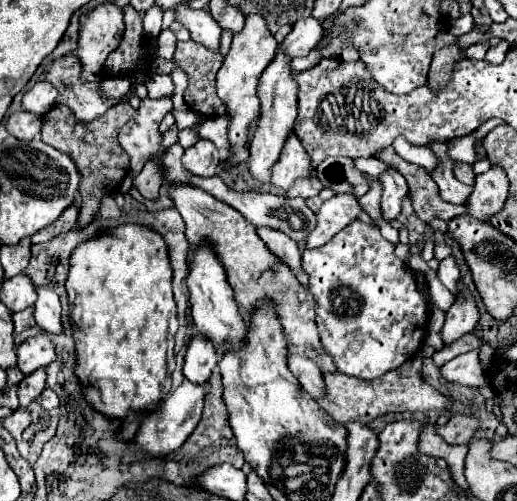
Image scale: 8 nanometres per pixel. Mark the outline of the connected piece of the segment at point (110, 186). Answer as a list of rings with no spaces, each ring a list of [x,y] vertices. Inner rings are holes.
[[[124,101],[116,103],[114,107],[108,109],[108,113],[98,117],[96,121],[90,121],[88,125],[80,125],[72,121],[72,113],[68,113],[66,105],[54,105],[48,113],[42,115],[42,141],[70,155],[78,171],[82,173],[82,181],[80,181],[82,207],[80,207],[80,217],[78,217],[80,227],[86,227],[92,221],[94,213],[100,207],[100,199],[104,195],[114,195],[120,189],[120,181],[128,175],[130,157],[120,147],[118,133],[134,117],[136,117],[136,109],[132,109],[132,105]],[[114,149],[116,149],[116,159],[114,159]]]

